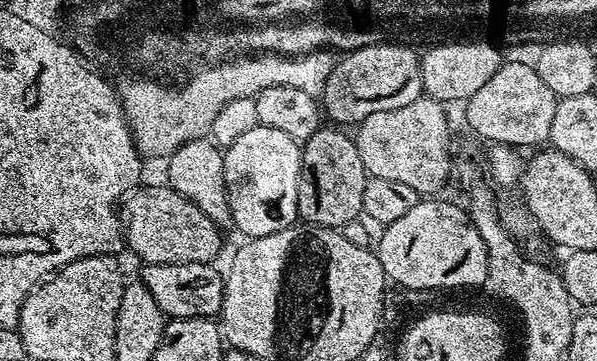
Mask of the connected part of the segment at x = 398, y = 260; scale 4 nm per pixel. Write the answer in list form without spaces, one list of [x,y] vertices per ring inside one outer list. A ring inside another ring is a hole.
[[[421,199],[406,215],[394,219],[394,223],[383,226],[378,244],[374,252],[382,263],[382,271],[385,278],[393,286],[402,289],[468,289],[471,285],[483,286],[488,279],[488,256],[486,255],[486,243],[482,243],[482,235],[474,227],[467,212],[448,201],[436,201],[440,199]]]

